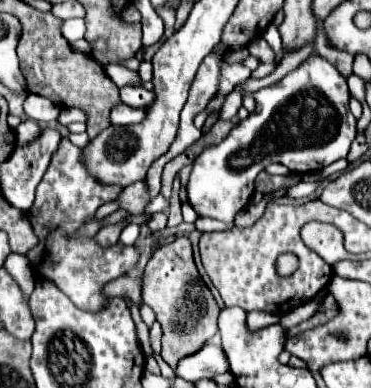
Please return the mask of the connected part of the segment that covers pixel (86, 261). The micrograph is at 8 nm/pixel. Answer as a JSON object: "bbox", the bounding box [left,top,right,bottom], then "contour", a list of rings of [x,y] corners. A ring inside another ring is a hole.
{"bbox":[25,139,139,311],"contour":[[[61,139],[53,163],[35,193],[35,203],[25,212],[39,243],[27,253],[27,259],[39,277],[53,281],[79,309],[83,311],[101,311],[107,305],[103,287],[127,275],[139,261],[139,251],[133,245],[115,243],[111,247],[101,247],[93,237],[77,237],[75,231],[95,217],[95,211],[109,201],[115,201],[123,187],[107,185],[97,181],[85,167],[85,149],[75,147],[69,139]]]}

